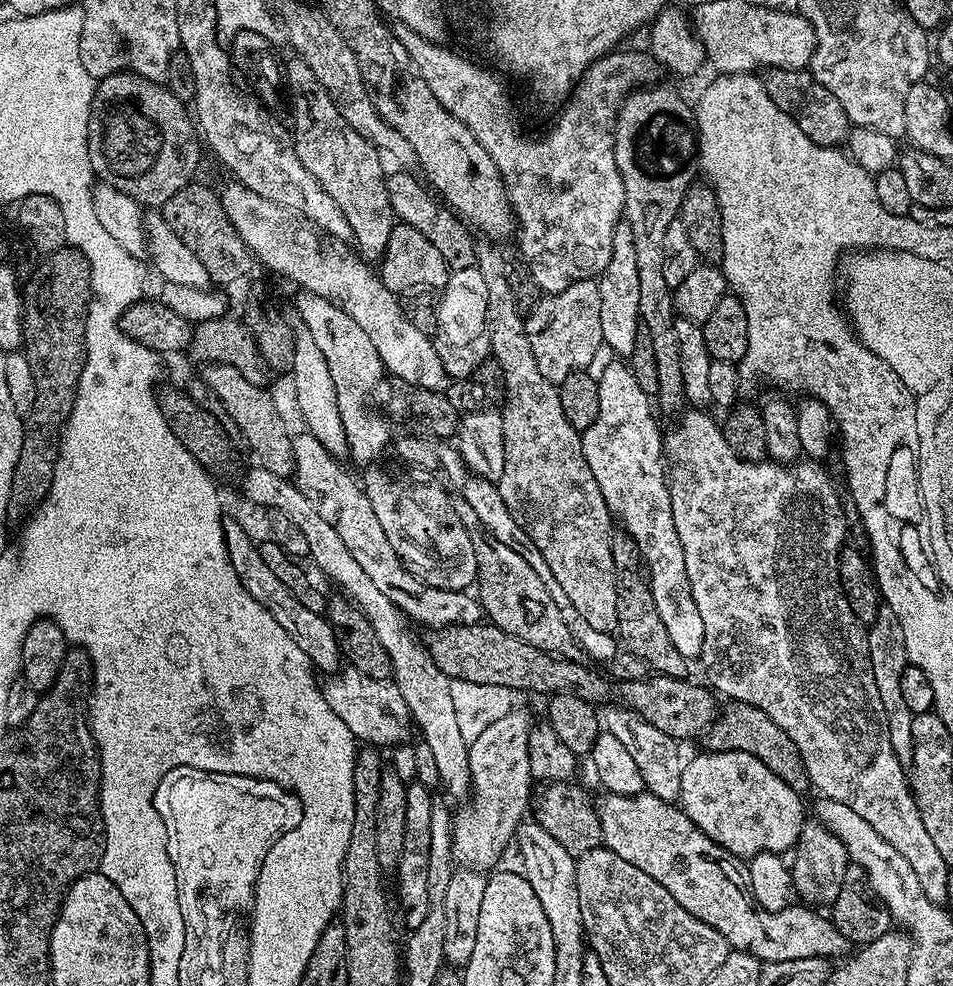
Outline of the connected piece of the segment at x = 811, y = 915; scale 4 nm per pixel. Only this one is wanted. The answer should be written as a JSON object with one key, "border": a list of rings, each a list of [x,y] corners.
{"border":[[[647,790],[639,792],[636,796],[614,796],[608,794],[605,795],[604,798],[605,800],[602,802],[599,801],[598,804],[600,821],[602,822],[602,832],[604,834],[603,847],[613,851],[614,854],[618,854],[619,857],[624,858],[627,862],[630,862],[631,865],[638,866],[638,869],[642,870],[643,873],[650,874],[655,881],[660,882],[662,886],[668,889],[671,897],[673,897],[680,906],[685,907],[690,914],[694,914],[695,918],[701,919],[702,922],[706,922],[708,926],[712,926],[714,929],[718,930],[718,933],[722,934],[722,937],[726,938],[726,942],[732,950],[750,954],[765,964],[769,964],[770,962],[786,962],[790,958],[818,958],[819,956],[833,958],[832,956],[840,955],[840,957],[843,957],[845,953],[849,951],[849,941],[840,933],[835,924],[832,923],[831,919],[829,919],[827,915],[819,916],[819,914],[816,913],[819,911],[813,910],[808,906],[799,906],[800,908],[796,908],[797,906],[789,906],[787,908],[783,908],[782,910],[778,910],[777,912],[771,912],[770,910],[763,908],[756,900],[756,896],[752,892],[752,885],[748,882],[745,869],[741,867],[741,865],[740,868],[736,865],[739,864],[737,857],[733,856],[731,852],[727,852],[727,850],[725,850],[725,848],[718,842],[711,840],[711,838],[709,838],[709,836],[702,830],[698,830],[698,826],[695,822],[684,813],[683,808],[677,806],[675,803],[658,798],[655,794]]]}

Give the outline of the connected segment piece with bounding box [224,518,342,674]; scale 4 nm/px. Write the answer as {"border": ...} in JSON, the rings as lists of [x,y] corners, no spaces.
{"border":[[[225,519],[224,537],[230,562],[249,594],[272,615],[274,622],[278,622],[282,630],[286,630],[286,634],[290,634],[290,638],[294,638],[294,642],[298,642],[298,650],[306,654],[313,669],[321,668],[327,674],[335,673],[341,667],[342,657],[338,642],[334,638],[334,630],[328,625],[327,615],[302,606],[302,602],[298,602],[298,598],[294,598],[292,591],[284,585],[282,578],[274,578],[274,573],[267,568],[266,562],[262,562],[259,543],[255,539],[252,541],[251,534],[238,521]]]}

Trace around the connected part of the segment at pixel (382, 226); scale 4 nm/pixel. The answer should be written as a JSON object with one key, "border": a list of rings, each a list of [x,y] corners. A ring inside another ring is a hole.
{"border":[[[292,58],[288,66],[286,64],[282,72],[282,84],[284,88],[288,87],[288,104],[292,107],[292,145],[296,147],[302,166],[306,166],[306,170],[310,170],[314,178],[318,178],[322,190],[326,190],[326,194],[330,194],[330,198],[338,202],[338,210],[342,210],[350,226],[352,240],[358,249],[360,259],[365,262],[379,262],[384,256],[386,242],[390,242],[392,228],[398,222],[390,206],[386,171],[384,172],[384,164],[380,161],[381,153],[367,138],[358,134],[358,130],[351,128],[346,118],[342,118],[338,106],[334,106],[330,94],[322,90],[322,82],[314,78],[314,70],[310,70],[310,66],[306,66],[304,60]]]}

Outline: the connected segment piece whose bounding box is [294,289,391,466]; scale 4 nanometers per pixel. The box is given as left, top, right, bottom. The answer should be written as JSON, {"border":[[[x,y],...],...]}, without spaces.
{"border":[[[297,289],[294,294],[294,306],[303,322],[301,325],[317,343],[318,350],[322,351],[329,367],[339,417],[342,418],[343,430],[346,432],[349,457],[358,464],[364,464],[363,466],[371,465],[383,452],[390,438],[391,425],[377,409],[374,411],[368,408],[371,398],[373,401],[378,386],[386,376],[378,350],[366,330],[338,305],[312,291]]]}

